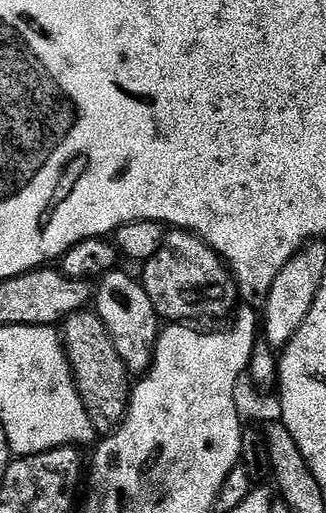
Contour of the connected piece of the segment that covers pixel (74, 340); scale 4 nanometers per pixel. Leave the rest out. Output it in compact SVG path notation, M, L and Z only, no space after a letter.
M85 309L61 323L60 337L70 361L74 383L80 392L80 400L88 412L88 420L92 420L95 435L113 434L126 419L130 407L132 378L124 360L120 360L120 352L116 352L116 344L112 344L112 336L108 336L97 313Z

